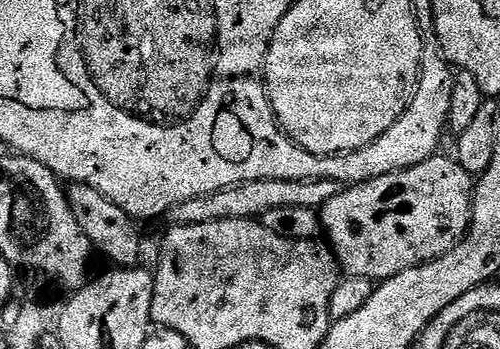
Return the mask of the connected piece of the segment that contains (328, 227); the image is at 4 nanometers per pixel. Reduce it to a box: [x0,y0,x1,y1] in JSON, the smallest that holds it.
[321,155,476,283]

